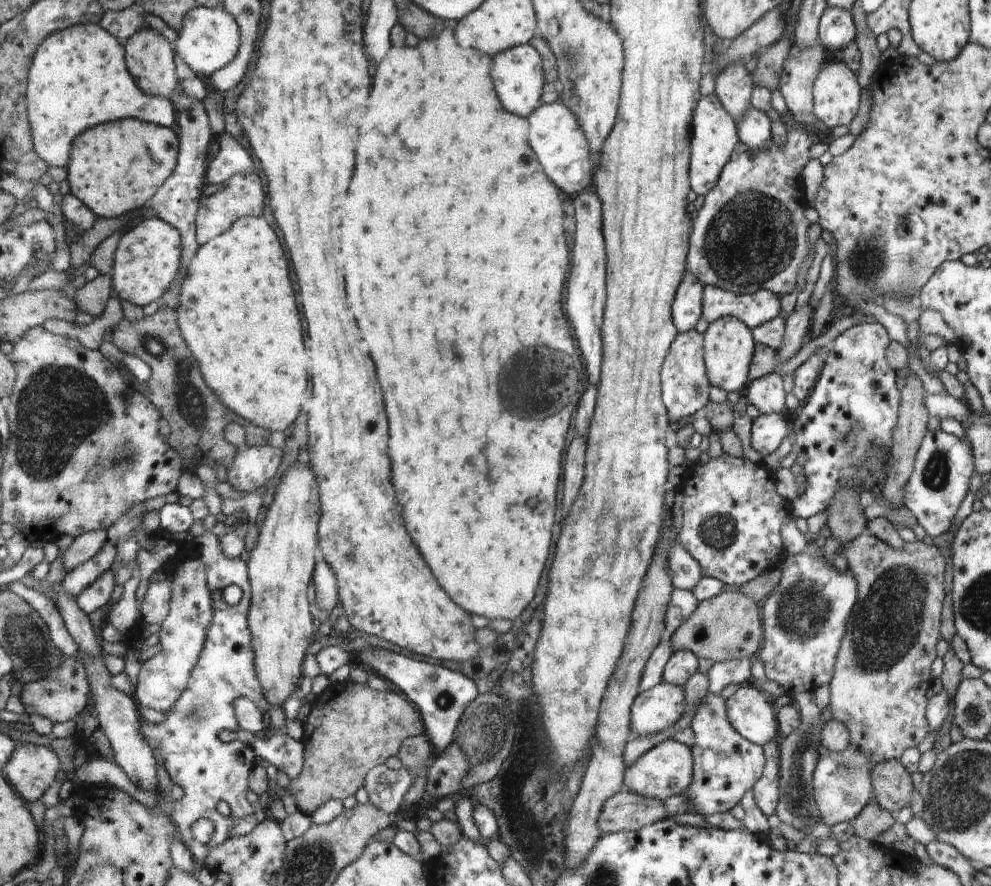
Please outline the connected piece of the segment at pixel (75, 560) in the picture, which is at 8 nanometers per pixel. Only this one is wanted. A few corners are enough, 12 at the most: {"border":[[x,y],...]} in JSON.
{"border":[[107,530],[76,537],[64,553],[72,572],[96,558],[110,540]]}

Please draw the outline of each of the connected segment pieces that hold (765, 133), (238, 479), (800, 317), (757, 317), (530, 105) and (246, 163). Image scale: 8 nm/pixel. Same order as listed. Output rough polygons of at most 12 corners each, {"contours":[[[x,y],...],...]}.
{"contours":[[[750,104],[739,140],[760,150],[773,140],[770,119]],[[271,445],[239,446],[227,470],[236,492],[270,482],[282,460]],[[812,292],[808,305],[786,315],[783,348],[778,362],[801,349],[813,319]],[[704,285],[701,318],[739,318],[755,330],[780,314],[768,289],[737,295]],[[530,43],[493,56],[503,106],[530,117],[542,104],[542,57]],[[216,136],[220,152],[208,170],[209,184],[252,174],[254,163],[236,138]]]}

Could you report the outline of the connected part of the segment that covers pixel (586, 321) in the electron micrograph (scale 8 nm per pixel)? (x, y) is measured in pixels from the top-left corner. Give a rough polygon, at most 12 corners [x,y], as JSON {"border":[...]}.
{"border":[[573,197],[568,318],[600,382],[606,304],[602,200]]}

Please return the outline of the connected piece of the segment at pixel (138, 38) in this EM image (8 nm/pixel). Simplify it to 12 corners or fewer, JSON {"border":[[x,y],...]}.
{"border":[[144,28],[126,43],[140,88],[174,98],[180,90],[174,44]]}

